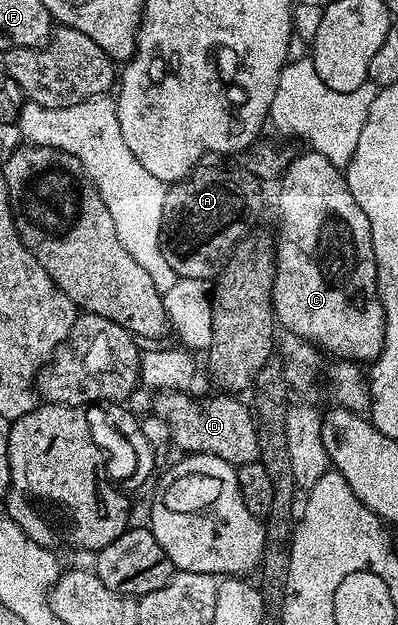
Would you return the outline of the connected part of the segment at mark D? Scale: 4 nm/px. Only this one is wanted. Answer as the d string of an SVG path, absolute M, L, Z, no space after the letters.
M171 390L157 395L153 413L163 418L170 426L173 445L186 454L215 454L220 460L237 468L249 462L259 461L257 426L251 407L241 402L238 396L218 396L207 402L189 398L189 393Z

